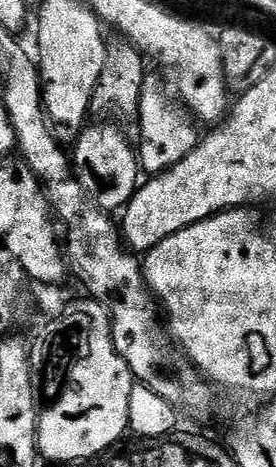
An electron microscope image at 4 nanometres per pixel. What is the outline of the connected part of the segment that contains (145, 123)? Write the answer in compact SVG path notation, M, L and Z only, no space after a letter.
M154 76L147 77L145 84L142 85L136 123L137 129L142 129L142 139L136 142L136 153L143 175L164 173L168 168L180 164L180 160L184 160L184 156L188 156L188 152L192 152L199 144L200 133L198 134L199 127L195 119L181 101L171 98L162 91L161 84Z

